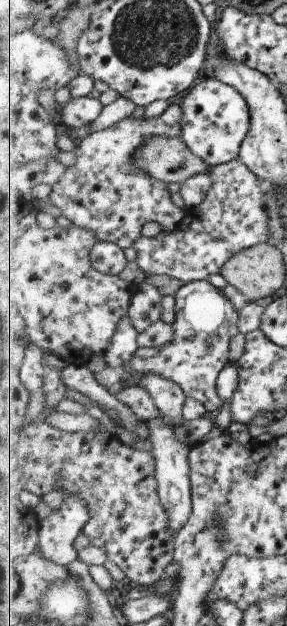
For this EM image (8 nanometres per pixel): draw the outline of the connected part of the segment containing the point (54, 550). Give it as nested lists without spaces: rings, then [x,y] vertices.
[[[67,494],[59,511],[40,522],[39,551],[57,565],[69,565],[77,559],[73,541],[90,520],[90,509],[78,495]]]

